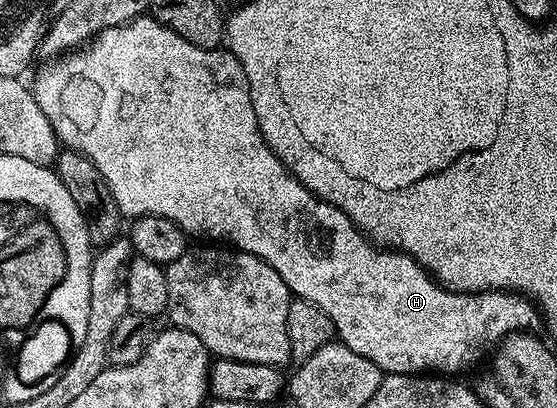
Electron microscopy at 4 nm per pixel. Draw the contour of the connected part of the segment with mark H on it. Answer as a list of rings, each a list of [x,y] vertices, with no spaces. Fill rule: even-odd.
[[[142,17],[140,19],[132,19],[130,23],[124,23],[118,27],[103,29],[94,37],[94,39],[90,39],[89,42],[84,44],[80,49],[74,49],[46,63],[49,64],[47,64],[46,67],[38,73],[37,80],[35,80],[34,83],[31,83],[31,90],[34,98],[38,101],[39,109],[50,119],[50,123],[54,127],[54,131],[60,142],[72,151],[83,153],[90,159],[90,161],[92,161],[95,165],[95,169],[99,169],[99,173],[103,173],[103,177],[107,181],[107,185],[111,189],[111,193],[119,205],[122,216],[136,217],[138,215],[162,215],[163,217],[167,217],[171,221],[178,223],[179,226],[182,227],[182,229],[184,229],[184,231],[186,231],[190,236],[206,235],[206,237],[209,238],[206,240],[209,241],[228,241],[234,248],[236,248],[236,250],[246,251],[255,257],[259,257],[263,261],[267,261],[267,265],[271,265],[271,269],[275,269],[275,273],[279,273],[279,277],[283,277],[283,281],[287,285],[287,289],[290,293],[296,296],[296,298],[311,301],[311,305],[319,305],[319,309],[323,309],[323,313],[327,313],[327,317],[331,317],[331,321],[335,328],[336,338],[340,340],[340,342],[345,343],[347,345],[347,349],[355,349],[355,353],[359,353],[359,357],[367,357],[371,361],[375,361],[375,365],[383,373],[388,373],[390,375],[419,375],[432,371],[437,373],[457,373],[453,371],[461,371],[464,367],[471,366],[473,359],[479,358],[485,350],[488,352],[490,349],[496,348],[497,344],[500,343],[501,340],[506,339],[506,337],[513,334],[514,331],[532,332],[534,330],[533,326],[535,326],[536,323],[538,326],[539,311],[533,300],[527,299],[523,295],[518,295],[515,291],[450,291],[449,288],[444,287],[443,284],[437,282],[437,280],[434,279],[428,271],[423,270],[410,255],[405,255],[401,251],[395,251],[392,249],[382,249],[380,246],[374,245],[367,238],[365,232],[361,231],[354,225],[351,221],[351,217],[347,217],[347,213],[343,213],[338,207],[331,205],[327,201],[318,199],[316,195],[312,195],[312,193],[295,178],[293,173],[285,168],[281,158],[278,157],[277,154],[274,153],[274,151],[267,145],[267,141],[259,129],[259,121],[255,117],[255,105],[251,101],[251,89],[247,85],[247,73],[243,73],[243,65],[241,64],[241,61],[237,60],[229,49],[210,49],[207,47],[200,47],[199,45],[191,45],[191,41],[187,41],[183,37],[179,37],[170,29],[170,27],[163,25],[157,19],[152,17]]]

